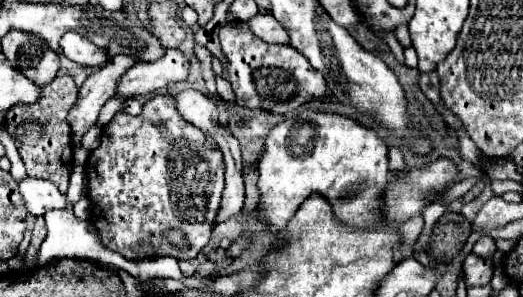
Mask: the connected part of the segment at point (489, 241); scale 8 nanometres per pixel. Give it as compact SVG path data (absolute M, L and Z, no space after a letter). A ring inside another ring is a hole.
M480 237L476 243L474 243L474 253L482 259L492 259L494 253L496 253L496 243L492 237Z

